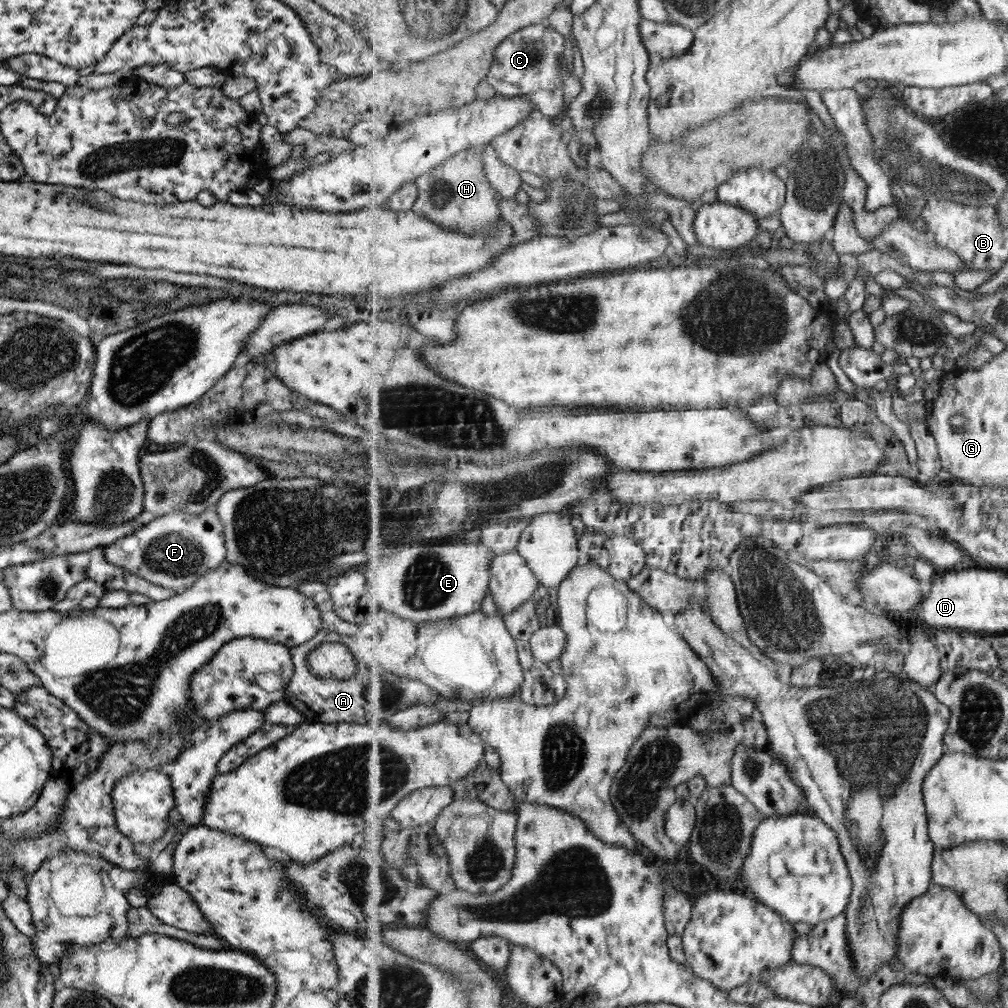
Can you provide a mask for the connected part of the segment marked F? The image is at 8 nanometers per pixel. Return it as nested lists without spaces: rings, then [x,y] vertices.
[[[204,510],[195,514],[171,512],[155,517],[133,532],[114,540],[110,545],[106,545],[104,559],[128,573],[144,578],[151,584],[170,588],[179,593],[191,586],[199,576],[218,567],[225,558],[225,551],[222,524],[217,513]]]

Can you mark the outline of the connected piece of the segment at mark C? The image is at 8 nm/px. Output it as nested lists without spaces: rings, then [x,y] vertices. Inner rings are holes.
[[[532,24],[508,36],[497,47],[487,81],[495,88],[497,95],[505,97],[523,96],[537,90],[563,88],[561,68],[565,54],[565,38],[551,25]]]

